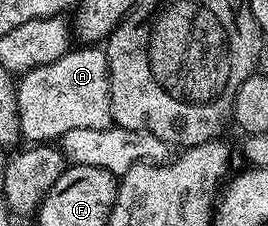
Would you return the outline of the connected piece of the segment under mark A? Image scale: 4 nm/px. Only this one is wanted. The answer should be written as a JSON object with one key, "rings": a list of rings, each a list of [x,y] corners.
{"rings":[[[99,45],[83,46],[87,47],[76,46],[66,51],[57,61],[34,67],[18,76],[17,109],[21,117],[21,136],[24,140],[28,139],[28,144],[62,140],[63,135],[69,133],[69,129],[105,129],[112,126],[106,50]]]}

